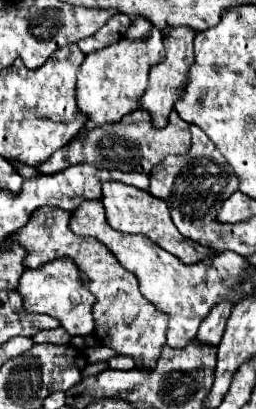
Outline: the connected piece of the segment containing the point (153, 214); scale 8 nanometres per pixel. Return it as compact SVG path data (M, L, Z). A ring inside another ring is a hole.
M107 181L103 183L103 205L105 205L105 213L107 213L107 221L113 229L121 231L121 233L141 233L147 235L151 241L155 241L159 247L163 247L165 251L169 251L171 255L179 257L183 263L193 263L193 261L203 261L207 257L213 255L213 251L209 247L203 247L183 235L179 235L175 223L171 221L169 215L169 207L167 203L163 203L163 199L153 197L147 191L141 191L137 187L126 185L125 183L117 183L117 181Z

